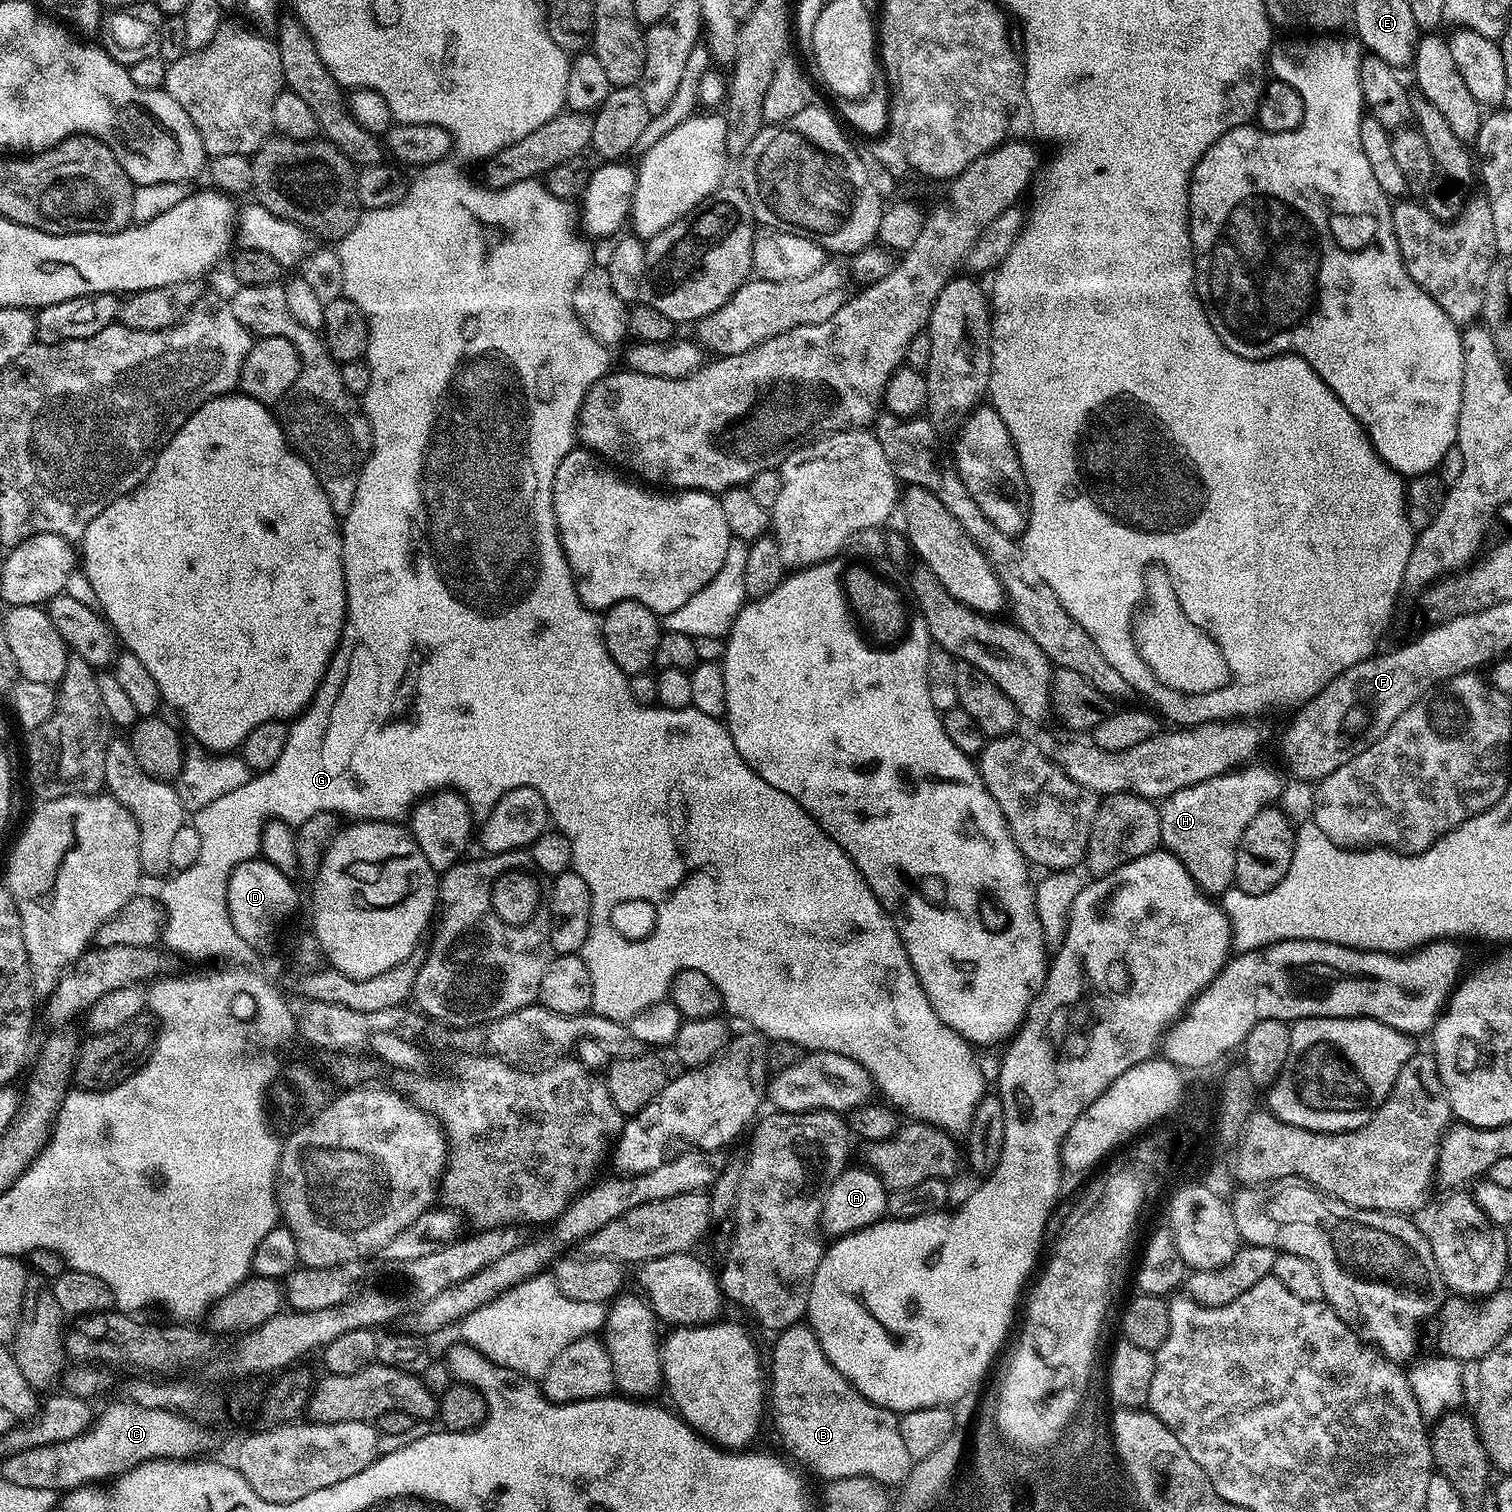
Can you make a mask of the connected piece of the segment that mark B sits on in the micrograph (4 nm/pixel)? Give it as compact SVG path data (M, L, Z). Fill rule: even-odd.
M803 1323L796 1324L793 1328L785 1328L783 1332L775 1337L776 1345L772 1348L772 1376L770 1372L770 1416L776 1419L776 1432L784 1439L784 1448L800 1464L805 1464L816 1476L825 1476L825 1481L845 1480L851 1476L867 1476L868 1479L877 1482L900 1482L903 1481L913 1466L913 1458L906 1454L906 1446L902 1443L900 1433L900 1416L888 1408L878 1406L870 1402L861 1392L854 1387L826 1358L826 1354L821 1350L816 1335L813 1334L811 1327Z

